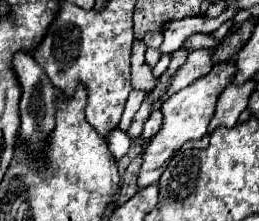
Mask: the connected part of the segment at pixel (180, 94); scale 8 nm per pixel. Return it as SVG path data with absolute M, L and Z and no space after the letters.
M220 62L216 64L206 76L198 78L196 82L192 82L190 86L178 90L176 94L172 94L164 104L162 104L162 128L158 130L156 136L150 138L150 144L144 148L142 154L142 166L138 172L138 188L146 188L150 184L156 184L160 174L164 172L164 162L188 140L198 140L206 134L206 128L210 124L210 118L214 114L216 108L216 98L218 94L224 90L224 86L232 80L234 76L234 64L232 62Z

